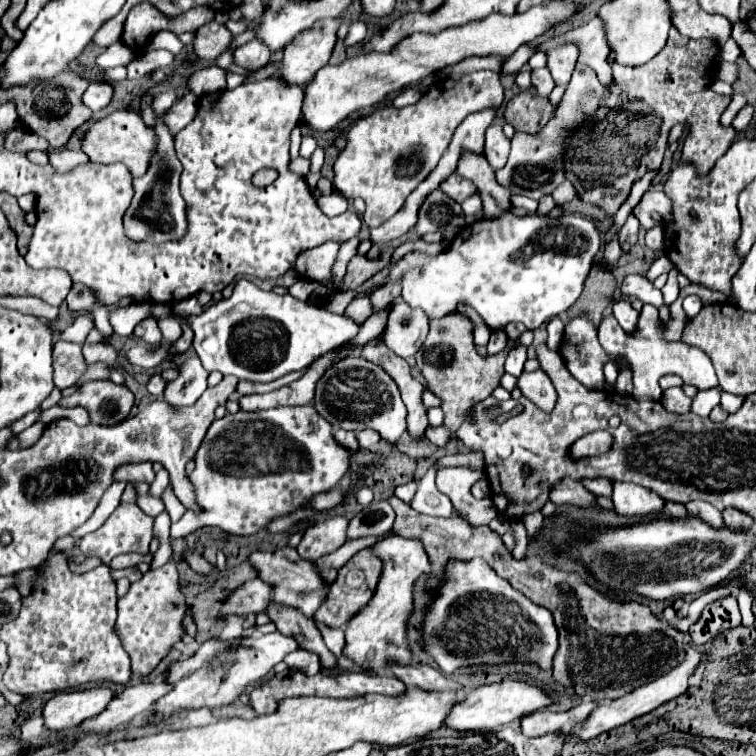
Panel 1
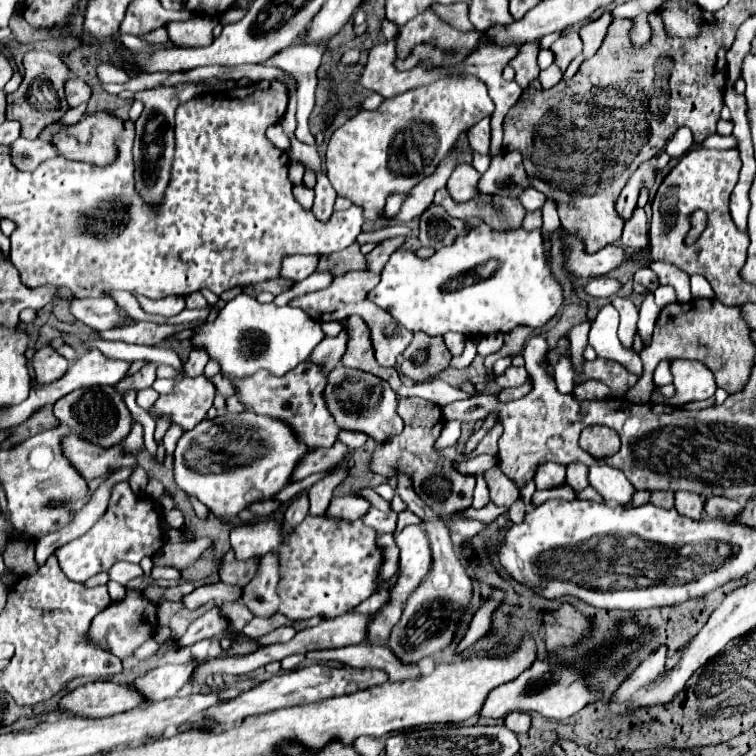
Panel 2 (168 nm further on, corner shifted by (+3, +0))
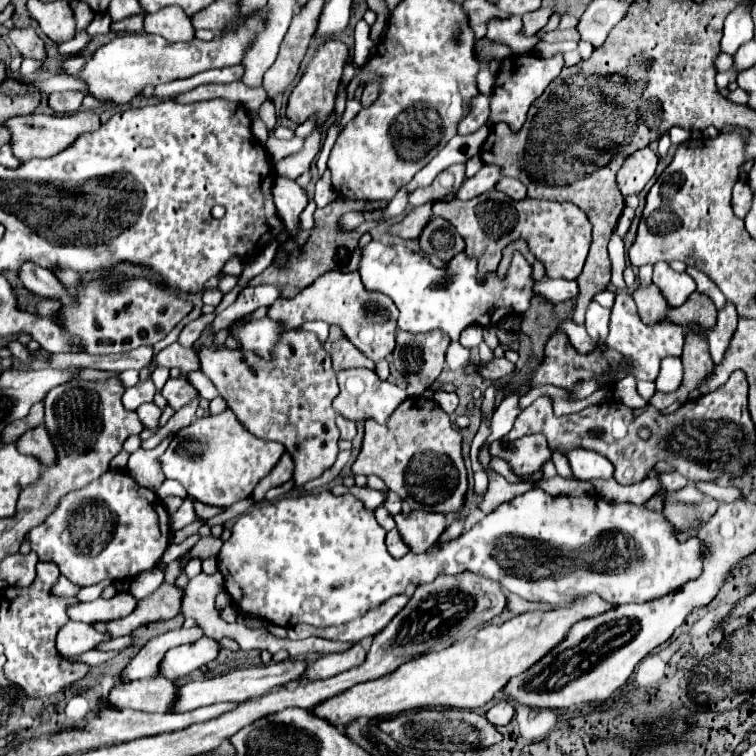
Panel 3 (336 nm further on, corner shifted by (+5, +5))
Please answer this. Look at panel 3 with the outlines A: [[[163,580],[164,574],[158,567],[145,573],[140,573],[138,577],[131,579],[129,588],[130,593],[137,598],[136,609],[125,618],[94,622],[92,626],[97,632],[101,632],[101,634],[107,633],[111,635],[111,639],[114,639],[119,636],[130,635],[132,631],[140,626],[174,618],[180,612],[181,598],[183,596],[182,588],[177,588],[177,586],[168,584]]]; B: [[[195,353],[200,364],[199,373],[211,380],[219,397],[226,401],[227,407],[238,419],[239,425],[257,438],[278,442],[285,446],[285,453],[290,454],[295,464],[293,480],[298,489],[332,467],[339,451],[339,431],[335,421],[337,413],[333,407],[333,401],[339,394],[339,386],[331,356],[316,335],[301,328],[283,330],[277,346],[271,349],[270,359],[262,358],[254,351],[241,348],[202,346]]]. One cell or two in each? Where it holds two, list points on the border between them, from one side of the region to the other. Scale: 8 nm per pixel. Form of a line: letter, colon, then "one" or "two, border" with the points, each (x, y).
A: two, border (163, 581), (151, 593), (137, 601)
B: one

